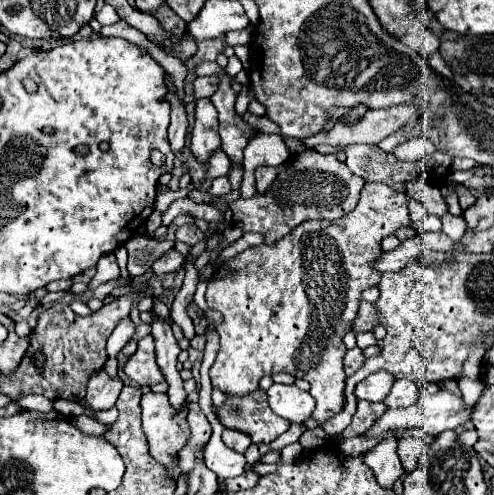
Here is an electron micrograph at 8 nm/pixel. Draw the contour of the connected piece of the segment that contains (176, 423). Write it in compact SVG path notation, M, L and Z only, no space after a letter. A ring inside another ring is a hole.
M142 394L142 428L148 438L150 454L164 466L172 464L174 452L188 440L188 424L184 422L184 408L180 414L168 406L166 394Z

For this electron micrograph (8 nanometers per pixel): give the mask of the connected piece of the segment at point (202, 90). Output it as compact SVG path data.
M216 74L214 76L204 76L204 78L196 78L194 80L194 98L196 100L210 98L218 90L218 84L220 84L220 78Z

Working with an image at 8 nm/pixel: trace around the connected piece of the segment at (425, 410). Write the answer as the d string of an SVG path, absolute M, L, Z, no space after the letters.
M438 390L434 394L420 394L420 398L408 406L408 408L394 408L394 410L386 410L384 416L380 416L380 420L376 420L376 424L372 426L372 430L368 430L366 436L378 436L380 432L384 430L390 430L390 428L422 428L428 436L436 436L444 430L450 430L450 428L458 428L462 426L464 422L470 420L474 412L474 406L464 406L462 402L462 396L456 396L448 390Z

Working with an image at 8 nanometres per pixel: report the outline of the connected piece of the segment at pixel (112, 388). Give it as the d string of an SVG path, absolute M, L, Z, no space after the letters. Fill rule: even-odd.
M98 370L90 376L86 386L86 404L94 410L108 410L114 406L124 382L120 376L108 376L104 370Z

